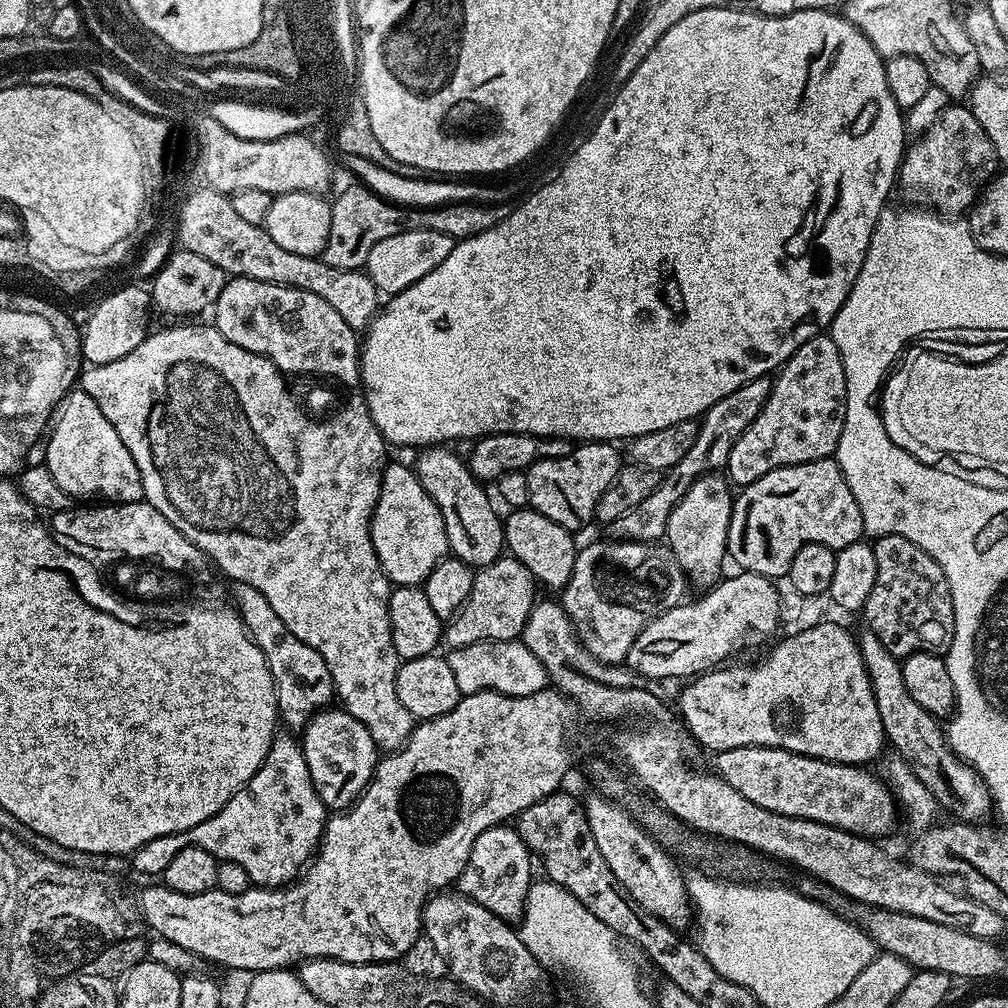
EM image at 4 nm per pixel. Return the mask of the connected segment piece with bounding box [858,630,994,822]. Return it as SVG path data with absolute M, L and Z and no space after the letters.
M864 630L858 636L862 662L866 666L866 674L870 678L870 686L874 692L874 702L878 706L878 718L882 718L882 730L887 743L896 747L895 755L903 760L914 775L926 786L926 790L936 799L941 809L949 808L955 819L960 822L984 822L994 812L994 801L990 790L979 774L977 774L962 757L955 756L948 744L942 724L935 716L931 716L914 698L910 698L910 690L906 690L906 682L902 678L901 661L873 632Z

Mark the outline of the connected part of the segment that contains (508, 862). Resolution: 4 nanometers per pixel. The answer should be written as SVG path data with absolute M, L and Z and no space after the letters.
M507 823L495 824L490 830L478 834L478 842L474 842L474 850L470 850L470 858L466 858L466 866L458 881L459 891L486 906L486 910L498 914L498 918L519 921L524 914L528 888L534 883L532 864L534 868L534 857L515 827Z

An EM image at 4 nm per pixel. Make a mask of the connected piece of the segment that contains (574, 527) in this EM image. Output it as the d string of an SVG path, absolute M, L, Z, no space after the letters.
M584 442L573 447L572 452L562 458L546 458L538 461L537 464L531 464L526 470L530 486L528 502L531 508L538 514L546 514L550 522L558 522L558 526L562 526L566 531L573 534L579 533L579 528L584 528L588 523L596 520L598 498L606 494L606 486L610 486L610 482L614 482L614 478L620 473L622 452L621 449L619 452L616 448L619 447L612 442Z

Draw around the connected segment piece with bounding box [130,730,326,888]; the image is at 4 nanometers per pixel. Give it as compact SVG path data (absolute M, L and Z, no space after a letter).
M284 730L273 738L254 778L242 785L218 814L198 822L189 832L154 838L154 842L146 842L146 846L131 853L131 871L159 877L178 850L193 844L210 850L219 861L238 862L257 888L283 888L297 879L319 849L326 809L314 790L301 741L292 736L291 731Z

